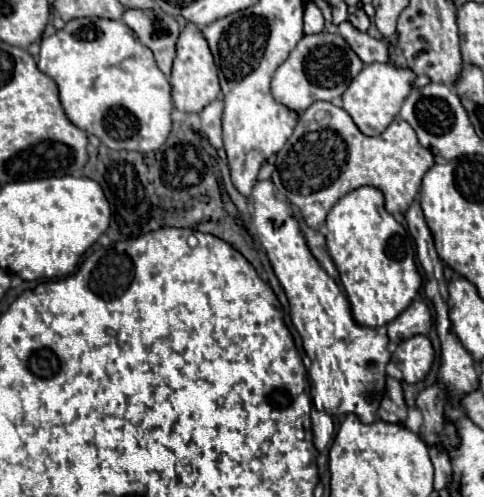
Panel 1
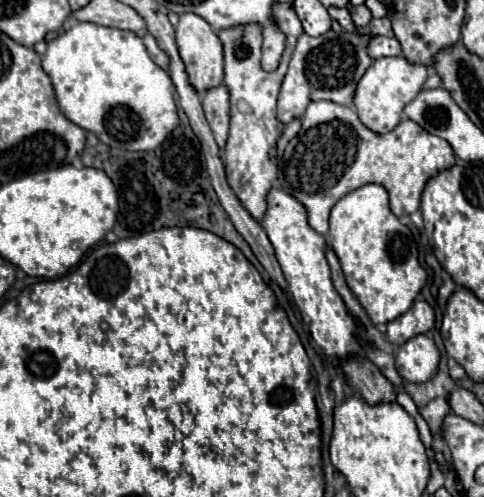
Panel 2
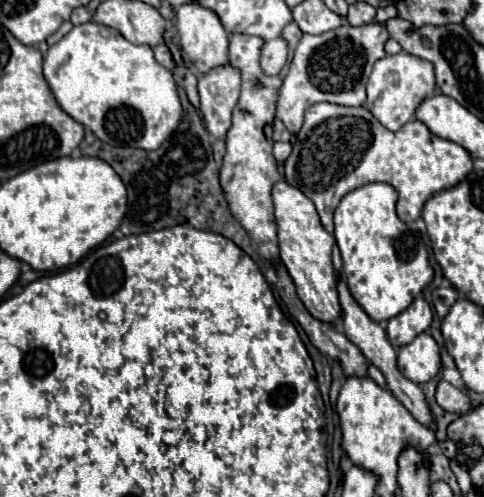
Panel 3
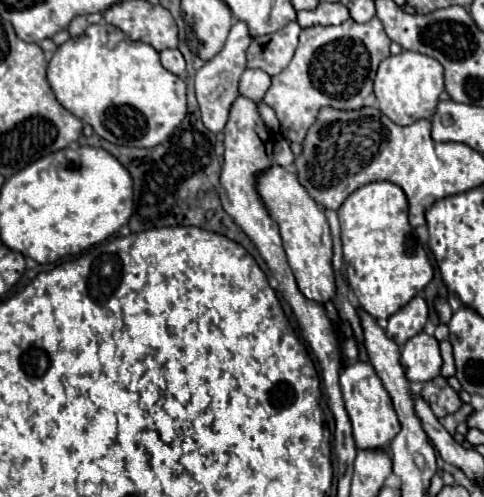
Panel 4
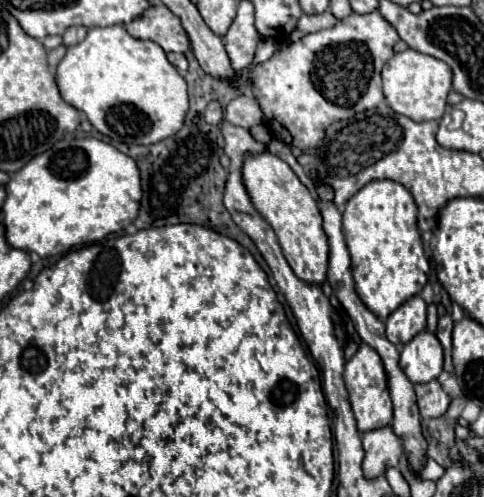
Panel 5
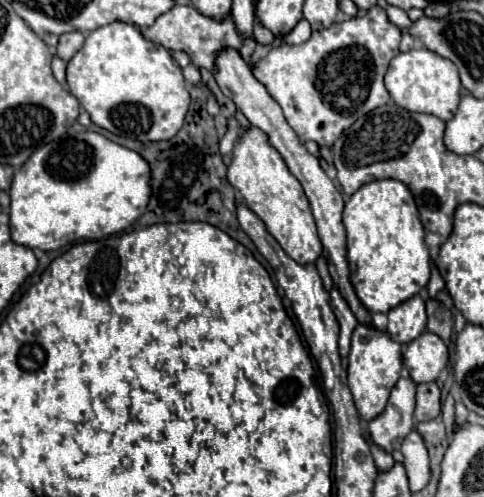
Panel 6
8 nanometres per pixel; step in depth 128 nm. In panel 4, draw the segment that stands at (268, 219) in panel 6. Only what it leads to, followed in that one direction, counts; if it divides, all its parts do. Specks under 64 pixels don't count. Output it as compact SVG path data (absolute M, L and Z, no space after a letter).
M272 164L270 168L258 174L256 190L268 214L280 226L280 236L286 250L286 258L296 276L300 292L320 304L332 300L336 292L334 270L332 270L332 236L330 236L330 226L326 222L322 208L298 182L296 174L286 170L280 164Z

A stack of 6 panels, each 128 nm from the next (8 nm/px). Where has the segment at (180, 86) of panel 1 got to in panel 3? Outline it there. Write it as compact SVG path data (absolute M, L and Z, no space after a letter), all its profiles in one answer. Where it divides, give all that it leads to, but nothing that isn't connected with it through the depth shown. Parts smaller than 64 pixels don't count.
M182 4L176 10L176 16L178 16L176 30L178 30L180 46L200 74L208 72L208 68L214 68L216 64L226 64L228 62L228 44L230 44L228 42L228 32L224 30L216 12L212 12L210 8L200 6L200 4Z

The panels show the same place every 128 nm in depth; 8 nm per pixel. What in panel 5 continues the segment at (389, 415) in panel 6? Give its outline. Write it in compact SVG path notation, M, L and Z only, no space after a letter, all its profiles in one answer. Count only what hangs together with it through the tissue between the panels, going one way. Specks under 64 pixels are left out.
M382 426L376 430L368 430L362 434L364 444L364 472L368 476L380 476L390 466L398 466L400 454L404 452L400 436L392 430L392 426Z

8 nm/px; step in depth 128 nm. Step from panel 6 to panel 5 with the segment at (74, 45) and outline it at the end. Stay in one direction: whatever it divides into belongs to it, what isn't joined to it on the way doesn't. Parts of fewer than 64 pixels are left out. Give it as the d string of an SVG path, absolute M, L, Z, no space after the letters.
M76 26L76 28L68 28L64 34L62 34L62 38L64 38L64 46L68 48L68 46L74 46L74 44L78 44L78 42L82 42L84 40L84 36L86 36L86 28L80 28L80 26Z

